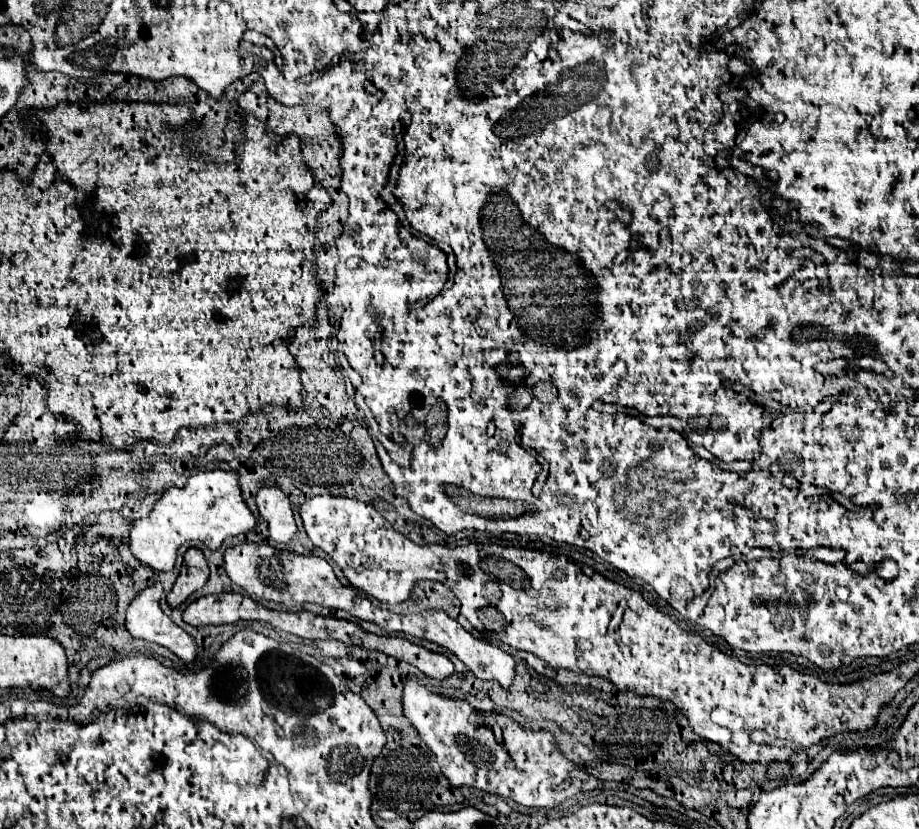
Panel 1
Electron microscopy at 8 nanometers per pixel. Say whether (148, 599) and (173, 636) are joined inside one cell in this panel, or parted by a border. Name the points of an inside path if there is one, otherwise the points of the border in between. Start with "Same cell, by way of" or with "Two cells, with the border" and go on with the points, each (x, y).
Same cell, by way of (162, 629), (173, 635)

